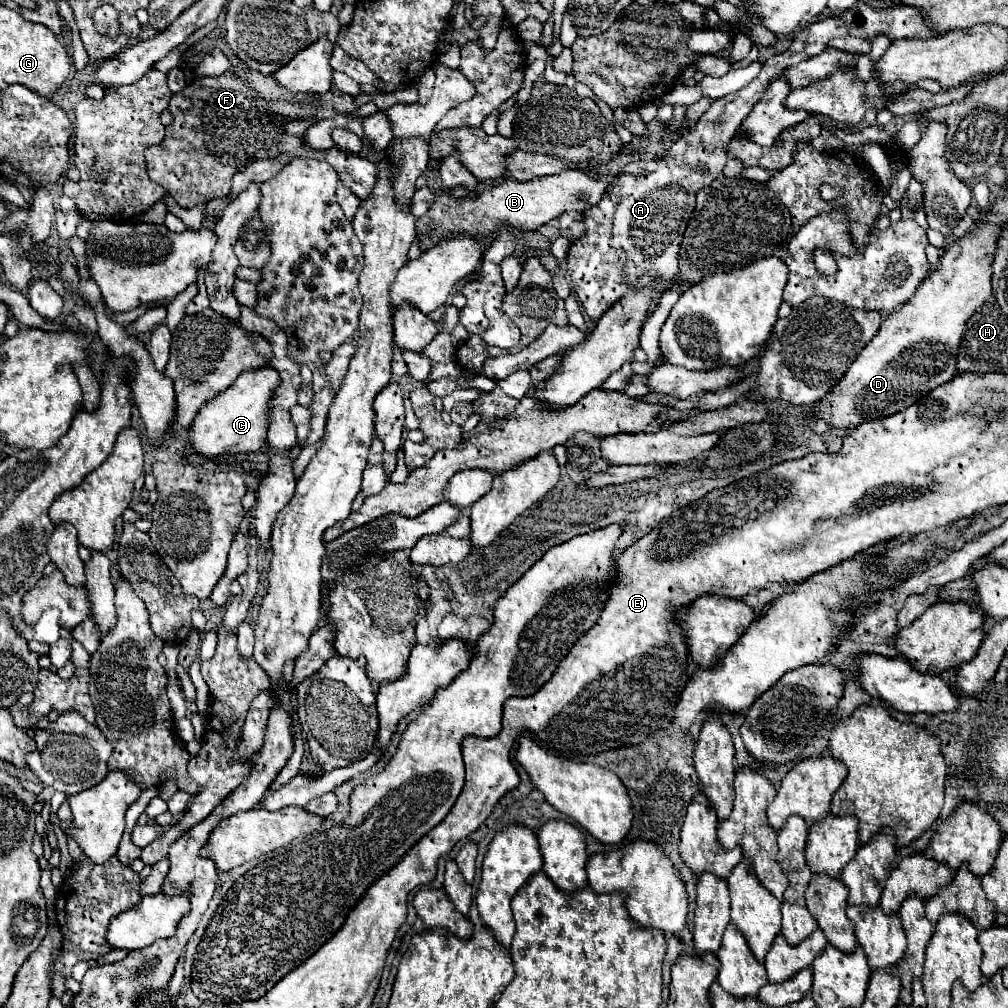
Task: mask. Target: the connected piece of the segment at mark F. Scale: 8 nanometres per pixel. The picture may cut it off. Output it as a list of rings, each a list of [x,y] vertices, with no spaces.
[[[225,72],[215,78],[195,78],[185,90],[171,96],[169,112],[173,116],[171,124],[165,128],[165,138],[161,144],[147,148],[147,172],[149,178],[161,184],[167,194],[175,198],[181,208],[191,208],[213,198],[223,198],[231,194],[231,178],[235,172],[247,168],[251,160],[257,158],[277,158],[281,152],[291,156],[309,156],[327,160],[341,176],[341,182],[361,200],[367,200],[375,188],[377,164],[361,156],[349,156],[339,148],[329,148],[325,152],[311,152],[303,146],[299,136],[289,136],[283,130],[287,118],[263,114],[265,102],[253,92],[237,74]]]

